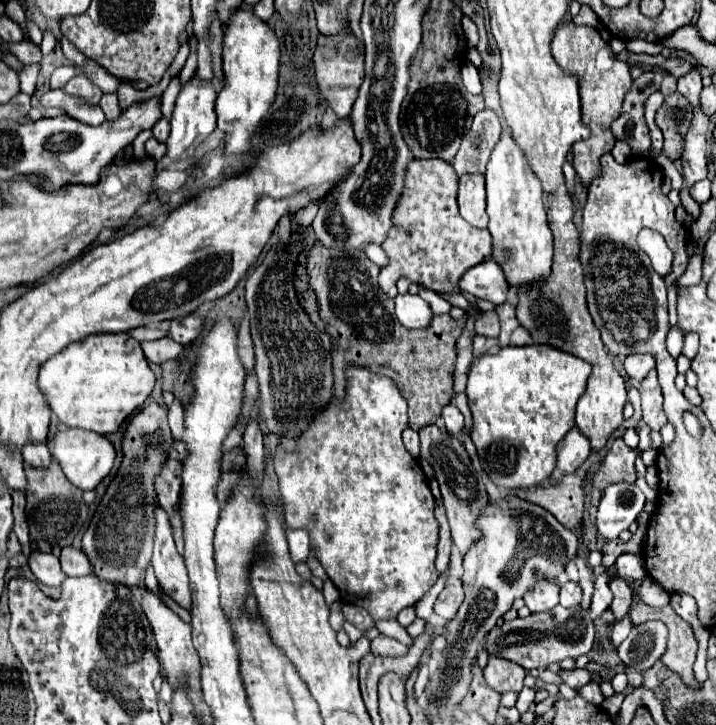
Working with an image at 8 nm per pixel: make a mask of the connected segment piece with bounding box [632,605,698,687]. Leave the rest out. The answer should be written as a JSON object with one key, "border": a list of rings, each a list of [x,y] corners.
{"border":[[[636,605],[632,609],[632,623],[644,623],[650,619],[660,619],[670,629],[668,649],[666,649],[662,661],[672,671],[680,673],[684,677],[684,681],[688,681],[688,685],[698,687],[698,681],[694,679],[694,671],[692,671],[692,665],[696,661],[696,649],[698,649],[692,627],[684,619],[680,619],[672,607]]]}

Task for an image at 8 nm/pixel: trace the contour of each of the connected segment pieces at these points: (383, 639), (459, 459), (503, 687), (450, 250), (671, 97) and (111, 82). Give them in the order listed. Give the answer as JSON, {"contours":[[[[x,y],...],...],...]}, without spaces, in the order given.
{"contours":[[[[378,635],[376,639],[372,639],[372,647],[370,647],[372,653],[376,655],[394,655],[394,657],[404,657],[408,653],[408,647],[402,645],[400,641],[392,639],[392,637],[386,637],[386,635]]],[[[428,425],[428,427],[420,429],[420,443],[422,443],[420,459],[426,459],[436,471],[436,479],[440,483],[440,493],[444,499],[444,509],[446,509],[448,523],[452,529],[452,539],[460,551],[460,555],[464,557],[468,553],[468,549],[482,537],[482,531],[476,527],[476,519],[480,517],[484,505],[488,505],[486,489],[478,481],[464,445],[458,443],[456,437],[448,437],[444,427],[440,429],[438,425]]],[[[490,657],[488,665],[484,667],[486,683],[498,693],[506,693],[506,691],[520,693],[524,677],[526,677],[526,669],[522,669],[520,665],[512,665],[510,661],[500,661],[500,657]]],[[[412,159],[412,165],[408,167],[404,197],[400,197],[400,205],[396,207],[394,227],[390,229],[388,239],[382,243],[390,257],[390,265],[380,271],[378,283],[388,297],[394,299],[398,295],[396,281],[401,277],[432,289],[440,297],[462,293],[462,275],[476,267],[480,261],[488,261],[492,257],[490,231],[468,225],[458,213],[456,181],[458,175],[450,163]]],[[[666,75],[660,91],[664,93],[664,103],[656,111],[656,125],[664,133],[662,153],[676,161],[680,159],[680,137],[684,137],[684,131],[688,131],[692,121],[692,109],[688,101],[676,93],[676,77]]],[[[94,61],[88,63],[88,67],[84,67],[84,73],[88,77],[92,77],[92,81],[104,91],[104,93],[116,93],[118,91],[118,85],[120,85],[120,79],[112,77],[112,73],[106,73],[104,69],[96,67]]]]}

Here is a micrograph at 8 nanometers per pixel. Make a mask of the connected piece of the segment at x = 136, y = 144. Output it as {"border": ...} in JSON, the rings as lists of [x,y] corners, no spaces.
{"border":[[[144,130],[139,133],[136,139],[132,143],[133,147],[133,158],[140,160],[144,159],[147,154],[145,152],[145,143],[152,137],[152,130]]]}

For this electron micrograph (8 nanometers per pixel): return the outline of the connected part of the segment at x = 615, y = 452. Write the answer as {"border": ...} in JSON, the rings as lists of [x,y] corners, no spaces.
{"border":[[[620,437],[614,439],[602,465],[590,477],[590,485],[596,487],[598,491],[604,491],[608,485],[614,483],[634,483],[636,481],[634,459],[636,459],[636,451],[630,449]]]}

